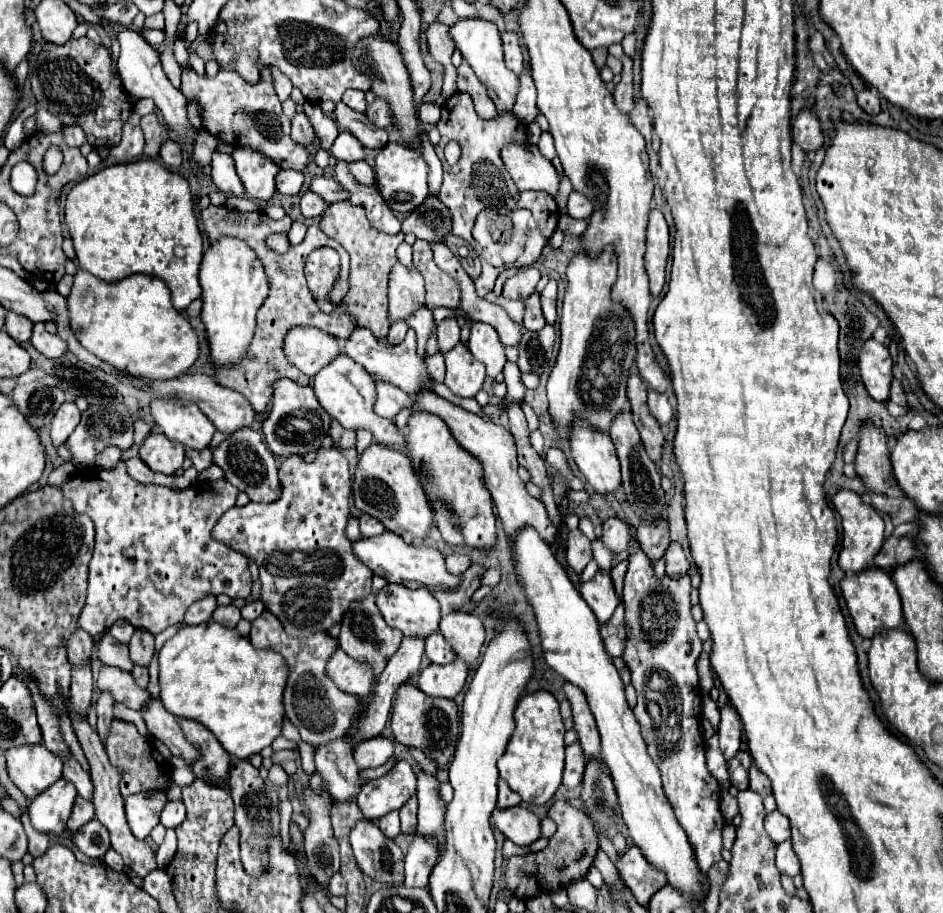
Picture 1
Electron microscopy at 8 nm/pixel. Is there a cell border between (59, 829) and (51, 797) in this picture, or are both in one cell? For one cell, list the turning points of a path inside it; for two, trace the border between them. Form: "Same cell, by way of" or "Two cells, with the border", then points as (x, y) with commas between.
Same cell, by way of (44, 814)

